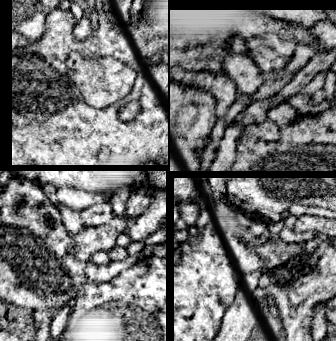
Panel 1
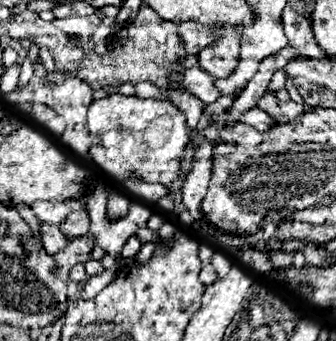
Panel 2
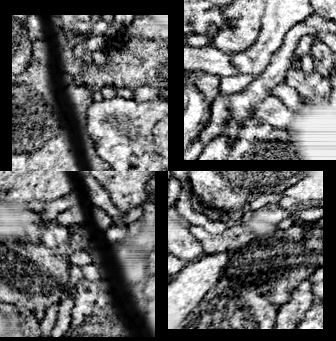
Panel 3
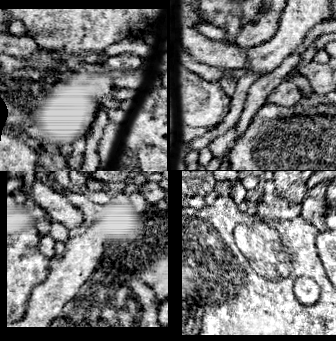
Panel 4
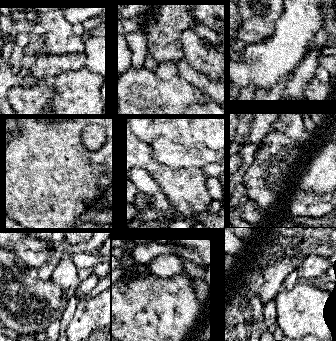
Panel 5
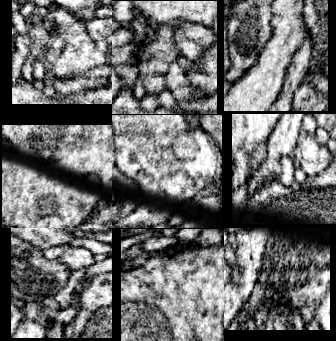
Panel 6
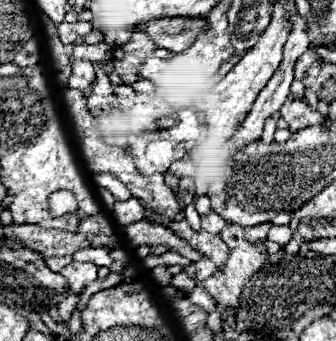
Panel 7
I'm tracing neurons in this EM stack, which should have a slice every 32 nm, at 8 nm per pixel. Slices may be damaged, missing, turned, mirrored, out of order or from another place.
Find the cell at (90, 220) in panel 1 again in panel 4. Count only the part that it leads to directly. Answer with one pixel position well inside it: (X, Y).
(122, 62)

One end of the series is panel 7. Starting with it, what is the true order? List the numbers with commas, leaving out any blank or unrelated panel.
7, 6, 5, 4, 3, 2, 1

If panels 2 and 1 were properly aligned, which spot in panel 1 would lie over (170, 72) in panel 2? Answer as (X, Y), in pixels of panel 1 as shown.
(203, 53)

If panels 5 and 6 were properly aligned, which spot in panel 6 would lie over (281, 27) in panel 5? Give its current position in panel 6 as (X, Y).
(266, 55)

